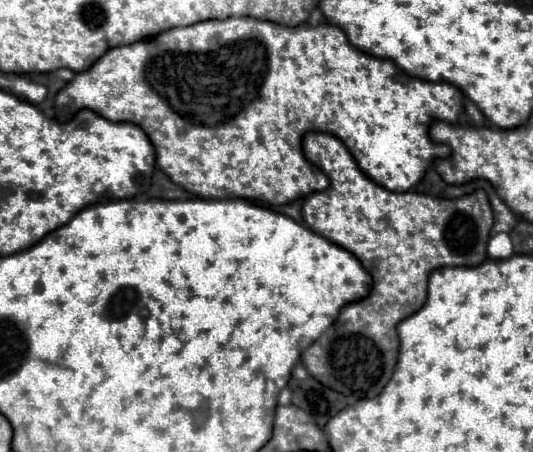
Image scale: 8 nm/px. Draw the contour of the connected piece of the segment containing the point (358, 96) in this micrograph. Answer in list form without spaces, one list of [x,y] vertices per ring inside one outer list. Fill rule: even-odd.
[[[229,17],[223,21],[211,19],[211,21],[201,21],[201,23],[195,23],[189,27],[175,27],[175,29],[163,31],[157,37],[147,39],[147,41],[137,41],[133,45],[109,49],[91,69],[77,73],[75,79],[57,93],[55,107],[59,109],[61,117],[65,117],[65,119],[69,119],[71,113],[79,113],[81,109],[91,109],[109,121],[115,121],[115,123],[127,121],[127,123],[139,125],[149,135],[151,143],[155,147],[155,153],[157,153],[157,165],[163,169],[163,173],[173,183],[181,185],[187,193],[191,193],[195,197],[201,197],[201,199],[251,199],[251,201],[265,201],[269,205],[287,205],[295,199],[303,199],[307,195],[313,195],[315,191],[325,191],[329,187],[325,183],[321,183],[321,179],[315,177],[315,165],[303,155],[303,137],[305,137],[305,133],[311,133],[311,131],[331,133],[335,137],[341,137],[341,141],[347,145],[347,149],[355,157],[359,169],[369,179],[379,183],[381,187],[395,191],[395,193],[411,191],[423,179],[427,167],[431,163],[435,163],[435,159],[439,159],[439,157],[445,159],[447,155],[451,155],[451,149],[447,145],[437,145],[429,139],[429,125],[433,121],[457,123],[459,115],[463,113],[463,93],[457,87],[451,87],[451,83],[421,81],[421,79],[405,75],[405,71],[401,71],[389,59],[377,59],[367,53],[361,53],[359,49],[355,49],[347,41],[345,33],[335,25],[285,27],[279,23],[259,21],[253,17]]]

